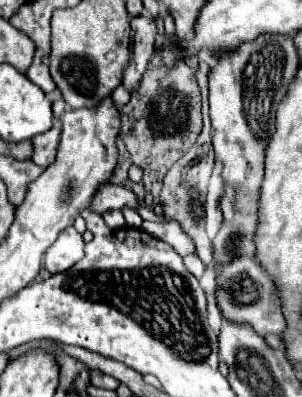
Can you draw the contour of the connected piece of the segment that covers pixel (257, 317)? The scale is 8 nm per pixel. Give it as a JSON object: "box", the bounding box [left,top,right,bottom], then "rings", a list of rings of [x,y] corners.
{"box":[216,257,286,335],"rings":[[[240,257],[224,265],[224,269],[216,275],[216,303],[228,319],[250,323],[260,335],[282,335],[286,329],[276,283],[268,277],[268,273],[264,273],[264,267],[254,257]]]}

